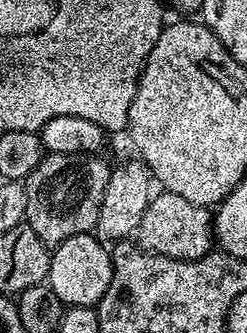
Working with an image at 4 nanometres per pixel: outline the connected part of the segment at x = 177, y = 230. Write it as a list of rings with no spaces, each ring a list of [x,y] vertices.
[[[163,190],[161,194],[155,194],[148,209],[144,209],[136,232],[137,242],[148,251],[173,259],[199,259],[209,255],[216,243],[211,212],[200,205],[192,205],[192,201],[184,201],[184,197],[176,197],[171,191]]]

